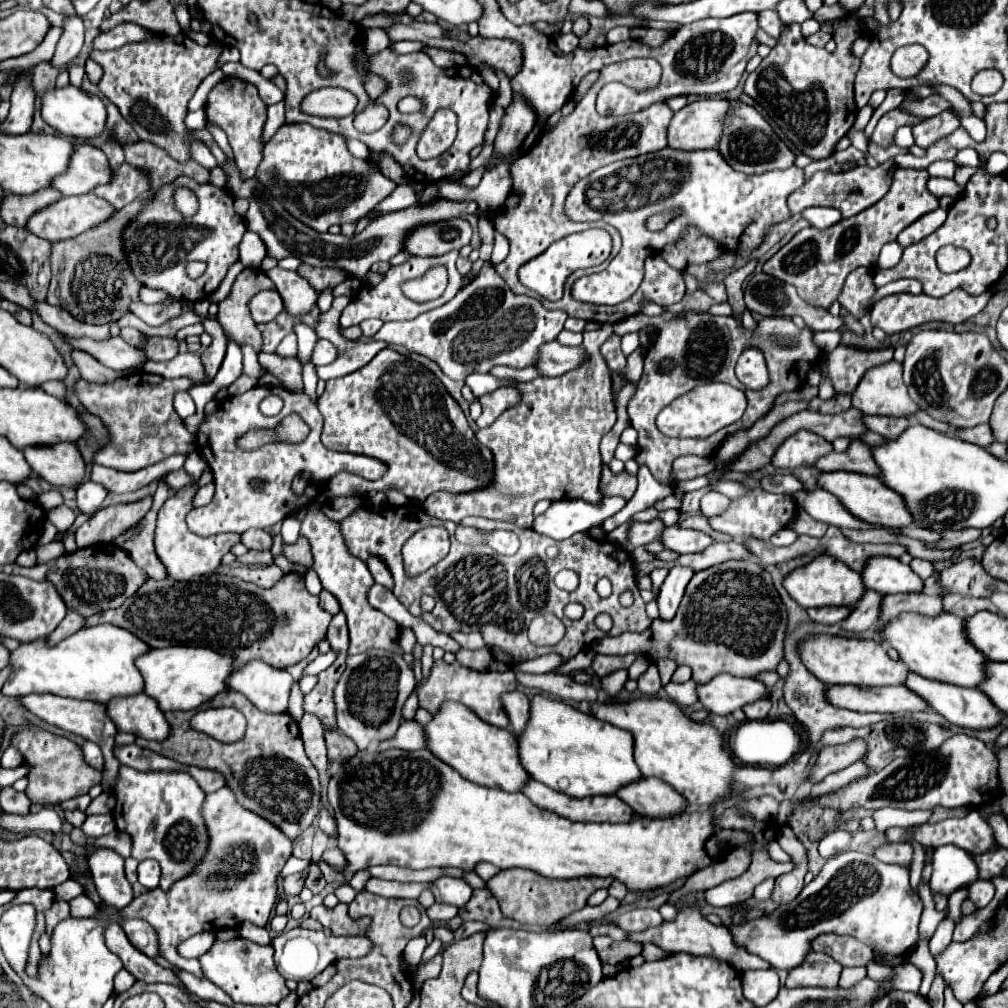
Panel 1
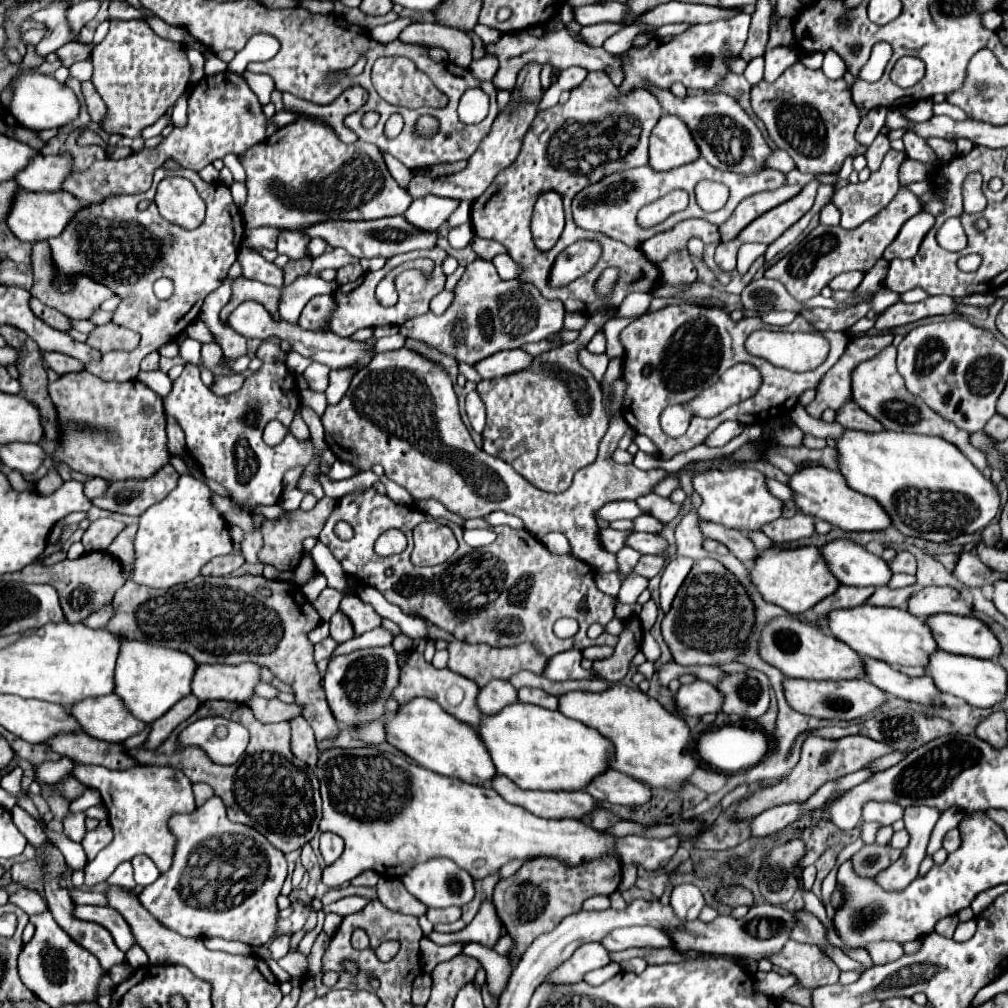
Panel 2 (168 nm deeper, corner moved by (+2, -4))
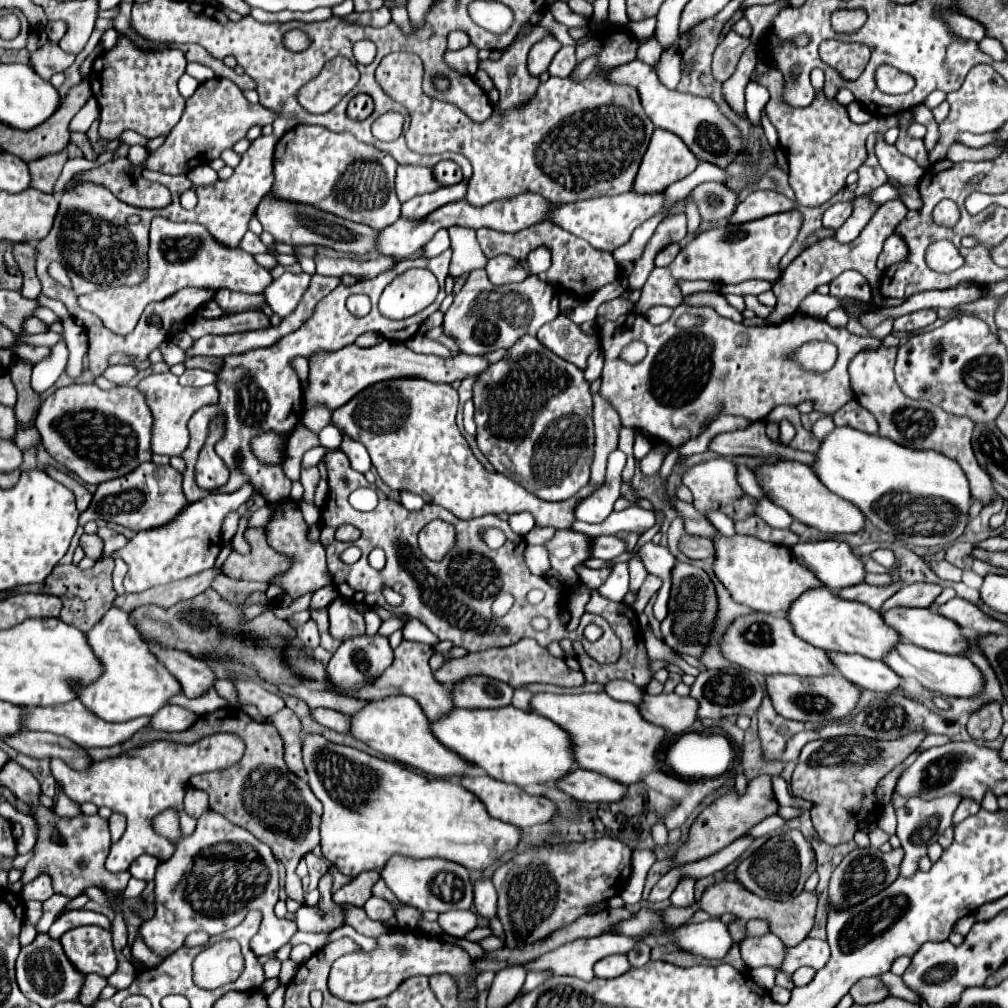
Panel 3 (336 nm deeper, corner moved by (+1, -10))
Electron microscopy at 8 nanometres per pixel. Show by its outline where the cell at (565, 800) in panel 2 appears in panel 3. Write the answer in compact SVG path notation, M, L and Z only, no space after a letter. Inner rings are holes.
M477 776L477 778L461 778L459 784L463 788L467 788L469 792L473 792L483 804L485 810L489 812L489 816L495 816L497 820L505 822L505 824L513 824L517 828L527 828L527 826L535 826L535 824L545 824L547 820L551 820L553 816L553 806L551 800L543 798L543 796L533 796L523 792L519 786L513 784L505 784L499 782L491 776Z

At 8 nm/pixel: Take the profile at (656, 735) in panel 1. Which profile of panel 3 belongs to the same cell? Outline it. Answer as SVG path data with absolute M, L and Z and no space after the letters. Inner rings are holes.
M539 692L531 698L531 712L549 718L569 734L573 760L579 768L599 772L621 784L635 784L643 774L661 770L659 748L665 744L665 732L647 724L639 716L639 708L631 702L613 700L609 694L547 694Z

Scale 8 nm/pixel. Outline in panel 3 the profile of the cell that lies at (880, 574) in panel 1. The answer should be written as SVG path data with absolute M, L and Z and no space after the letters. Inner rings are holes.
M821 540L821 542L799 542L791 548L793 558L805 564L819 582L831 590L841 590L863 582L865 568L857 554L853 554L847 542Z

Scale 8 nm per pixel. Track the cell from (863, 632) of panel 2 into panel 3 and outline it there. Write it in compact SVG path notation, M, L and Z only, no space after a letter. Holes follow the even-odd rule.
M817 586L803 592L787 610L787 620L791 622L797 636L827 652L835 650L881 660L881 656L885 656L889 648L895 648L895 644L901 640L893 628L887 628L887 624L883 624L883 616L877 610L871 610L861 602L843 600L827 586Z

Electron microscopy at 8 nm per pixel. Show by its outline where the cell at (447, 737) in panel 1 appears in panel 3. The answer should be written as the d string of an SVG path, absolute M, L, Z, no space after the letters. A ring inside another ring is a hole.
M397 694L385 696L383 700L371 700L359 712L351 714L349 734L355 740L361 740L373 750L381 752L383 756L389 756L405 766L417 768L435 778L463 776L469 764L463 764L463 760L459 760L453 752L447 752L447 748L443 748L443 744L439 744L435 736L431 736L427 722L429 720L423 716L423 710L419 708L419 704L415 704L415 700Z

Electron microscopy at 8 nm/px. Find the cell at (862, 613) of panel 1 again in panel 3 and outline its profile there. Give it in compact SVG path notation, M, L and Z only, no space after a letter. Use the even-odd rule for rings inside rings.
M925 582L905 584L895 596L891 596L891 600L887 600L887 604L881 608L881 612L885 612L887 608L893 608L893 606L929 608L941 592L943 592L943 588L939 584L925 584Z

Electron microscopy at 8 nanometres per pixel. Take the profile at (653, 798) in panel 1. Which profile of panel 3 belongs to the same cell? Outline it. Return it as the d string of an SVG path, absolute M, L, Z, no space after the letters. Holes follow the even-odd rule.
M573 768L569 774L559 778L555 786L581 802L611 802L619 800L619 796L625 792L623 784L583 768Z

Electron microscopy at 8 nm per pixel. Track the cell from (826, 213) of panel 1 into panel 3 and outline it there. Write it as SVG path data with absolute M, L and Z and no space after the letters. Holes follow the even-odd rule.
M851 200L829 206L829 208L825 210L825 214L823 214L823 226L825 226L825 228L833 228L833 230L837 230L837 228L841 228L843 222L851 216L851 212L853 212L853 204L851 204Z

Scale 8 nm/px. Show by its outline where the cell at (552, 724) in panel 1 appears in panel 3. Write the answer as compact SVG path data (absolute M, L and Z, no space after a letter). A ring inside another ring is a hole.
M515 706L505 708L453 708L449 714L431 722L433 736L465 762L483 768L491 778L527 786L555 782L573 766L571 742L559 726L539 714L523 712Z

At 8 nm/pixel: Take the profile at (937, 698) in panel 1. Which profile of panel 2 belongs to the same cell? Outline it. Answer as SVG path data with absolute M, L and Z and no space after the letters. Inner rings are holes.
M866 660L866 672L870 682L886 690L890 696L918 702L922 706L928 706L928 704L942 706L942 698L940 698L942 692L938 690L938 686L928 674L912 678L886 662L874 662L874 660Z

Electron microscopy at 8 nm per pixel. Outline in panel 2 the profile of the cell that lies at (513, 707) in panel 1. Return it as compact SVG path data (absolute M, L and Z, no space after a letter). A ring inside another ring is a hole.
M506 680L490 682L484 688L480 688L480 694L478 694L478 706L484 716L498 714L502 708L514 704L516 700L518 700L518 692Z

